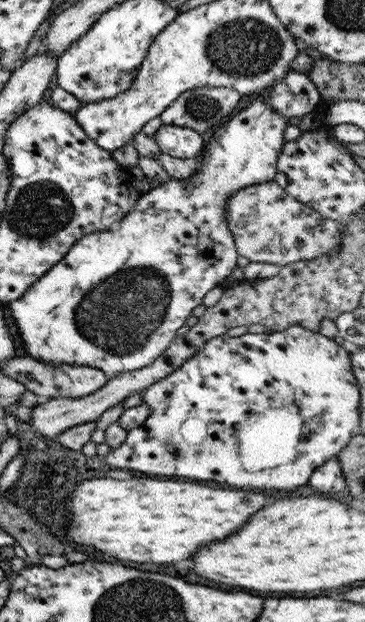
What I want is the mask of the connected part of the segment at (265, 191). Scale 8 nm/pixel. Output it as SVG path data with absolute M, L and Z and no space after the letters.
M274 180L250 184L233 192L226 201L223 217L240 257L283 266L339 251L340 225L292 199Z

